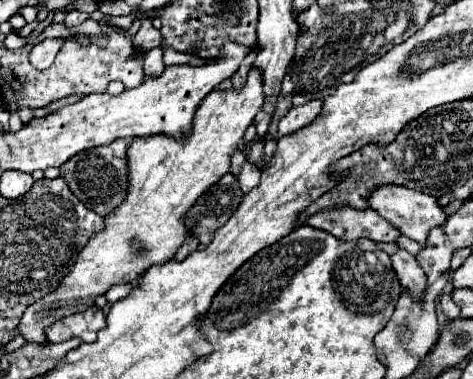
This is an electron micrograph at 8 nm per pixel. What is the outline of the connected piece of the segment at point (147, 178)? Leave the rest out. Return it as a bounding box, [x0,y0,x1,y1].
[19,67,263,345]

